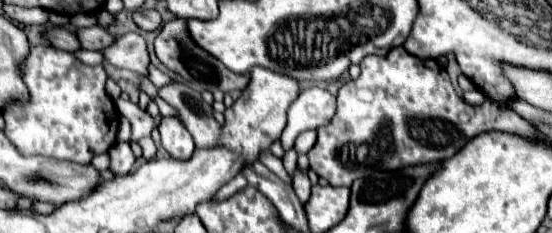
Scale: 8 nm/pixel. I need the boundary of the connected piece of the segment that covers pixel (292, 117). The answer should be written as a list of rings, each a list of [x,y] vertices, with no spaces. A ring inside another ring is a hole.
[[[313,86],[305,88],[299,98],[289,106],[289,124],[283,130],[283,150],[289,152],[297,134],[305,130],[313,130],[317,126],[325,126],[333,118],[333,94],[329,94],[325,88]]]

